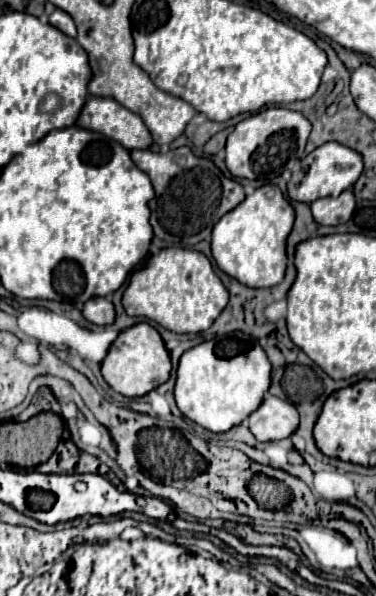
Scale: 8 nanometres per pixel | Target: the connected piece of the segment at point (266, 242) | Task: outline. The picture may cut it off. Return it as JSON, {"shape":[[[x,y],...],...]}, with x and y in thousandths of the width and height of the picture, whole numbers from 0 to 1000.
{"shape":[[[699,310],[652,331],[641,347],[598,357],[566,381],[561,421],[588,455],[657,482],[726,482],[753,471],[763,451],[763,398],[785,371],[785,351],[737,310]]]}

